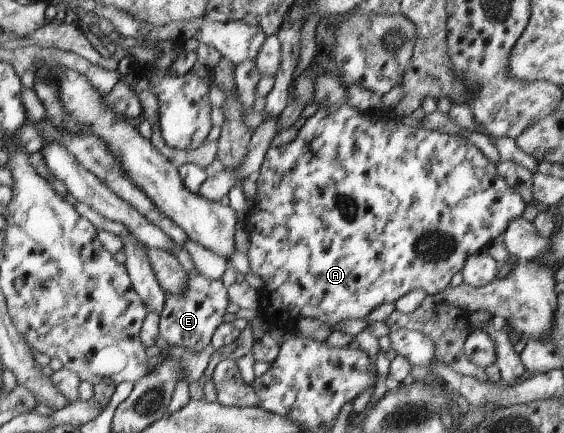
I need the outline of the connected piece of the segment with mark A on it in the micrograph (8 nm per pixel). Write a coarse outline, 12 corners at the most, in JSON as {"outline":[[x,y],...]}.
{"outline":[[318,106],[247,259],[332,325],[448,286],[525,202],[464,137]]}

